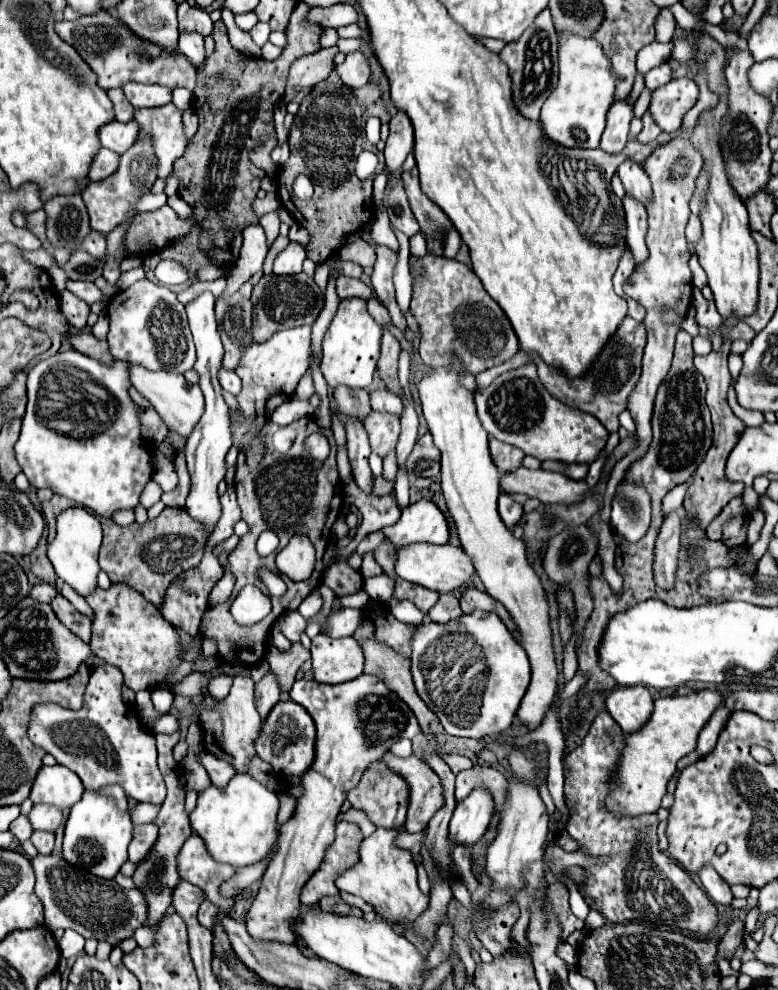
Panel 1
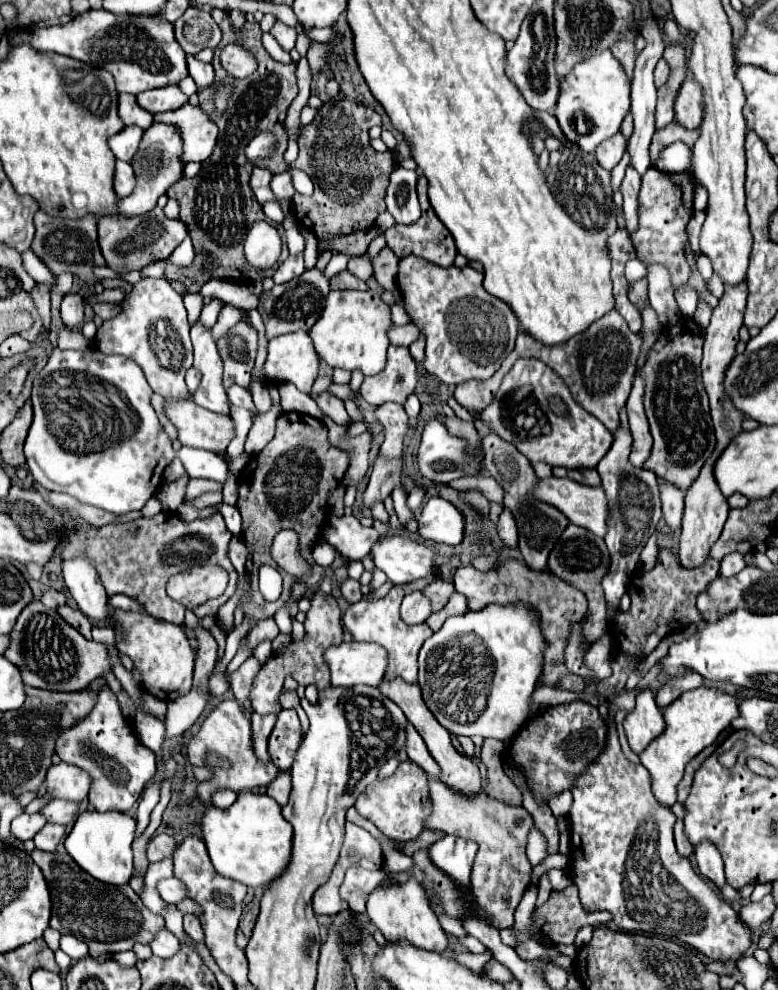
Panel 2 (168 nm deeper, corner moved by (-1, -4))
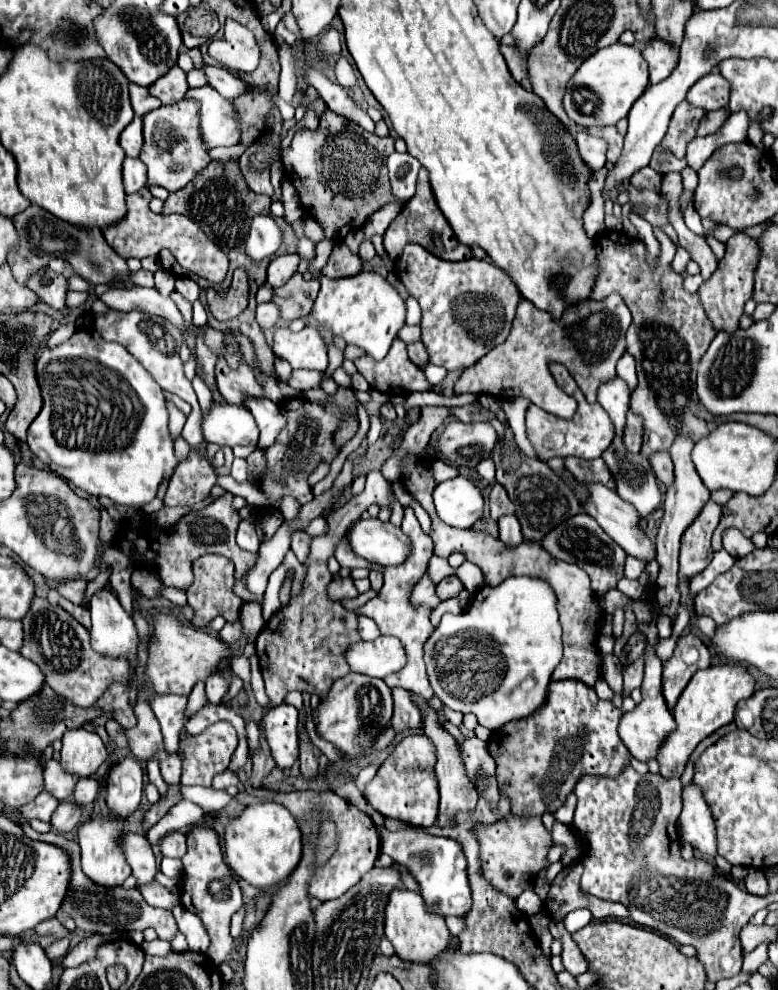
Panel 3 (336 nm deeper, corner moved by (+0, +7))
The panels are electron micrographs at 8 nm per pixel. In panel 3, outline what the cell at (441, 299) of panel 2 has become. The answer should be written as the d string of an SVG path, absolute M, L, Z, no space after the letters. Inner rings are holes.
M409 243L405 245L401 257L395 261L397 277L407 287L409 295L415 297L421 305L423 317L421 317L421 339L429 351L429 359L433 365L441 365L447 371L465 371L473 367L481 357L485 357L493 347L501 345L509 331L515 317L515 309L521 301L521 293L515 287L515 283L505 277L505 273L495 267L493 263L479 261L479 259L465 259L459 263L443 261L435 255L431 255L421 245Z

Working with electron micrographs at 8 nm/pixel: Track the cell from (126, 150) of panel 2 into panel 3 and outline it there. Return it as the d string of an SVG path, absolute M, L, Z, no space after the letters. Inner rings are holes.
M135 117L135 119L123 129L123 133L121 133L121 137L119 137L119 143L121 143L121 147L123 147L123 151L125 151L127 157L137 157L137 155L139 155L141 145L143 145L141 129L143 129L143 125L141 125L141 119L139 119L139 117Z

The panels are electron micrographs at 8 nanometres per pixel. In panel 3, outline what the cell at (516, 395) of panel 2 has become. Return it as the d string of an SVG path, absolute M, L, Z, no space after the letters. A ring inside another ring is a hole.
M551 363L551 375L555 377L557 385L577 401L577 413L571 419L555 417L547 411L543 411L537 405L527 407L527 439L533 443L537 459L547 461L551 457L579 457L579 459L597 459L601 453L611 445L613 441L613 425L607 417L605 409L595 403L587 405L583 393L579 393L579 387L575 385L575 379L567 373L567 367L561 363Z

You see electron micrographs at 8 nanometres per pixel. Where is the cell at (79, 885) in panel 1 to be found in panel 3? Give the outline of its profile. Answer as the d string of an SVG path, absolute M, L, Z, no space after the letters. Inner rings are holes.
M23 825L23 831L27 837L35 839L35 841L43 841L43 843L53 843L59 845L71 861L71 881L69 881L69 889L67 895L63 899L61 911L67 913L77 929L85 931L85 933L101 933L101 935L123 935L123 933L133 933L133 931L143 931L147 927L153 927L159 935L159 939L173 939L173 935L177 933L177 923L173 919L173 915L167 909L157 909L145 903L145 899L141 897L139 889L125 889L125 887L103 887L93 883L81 869L79 865L79 845L73 839L67 839L65 835L59 835L55 831L49 833L37 833L33 831L29 825Z

